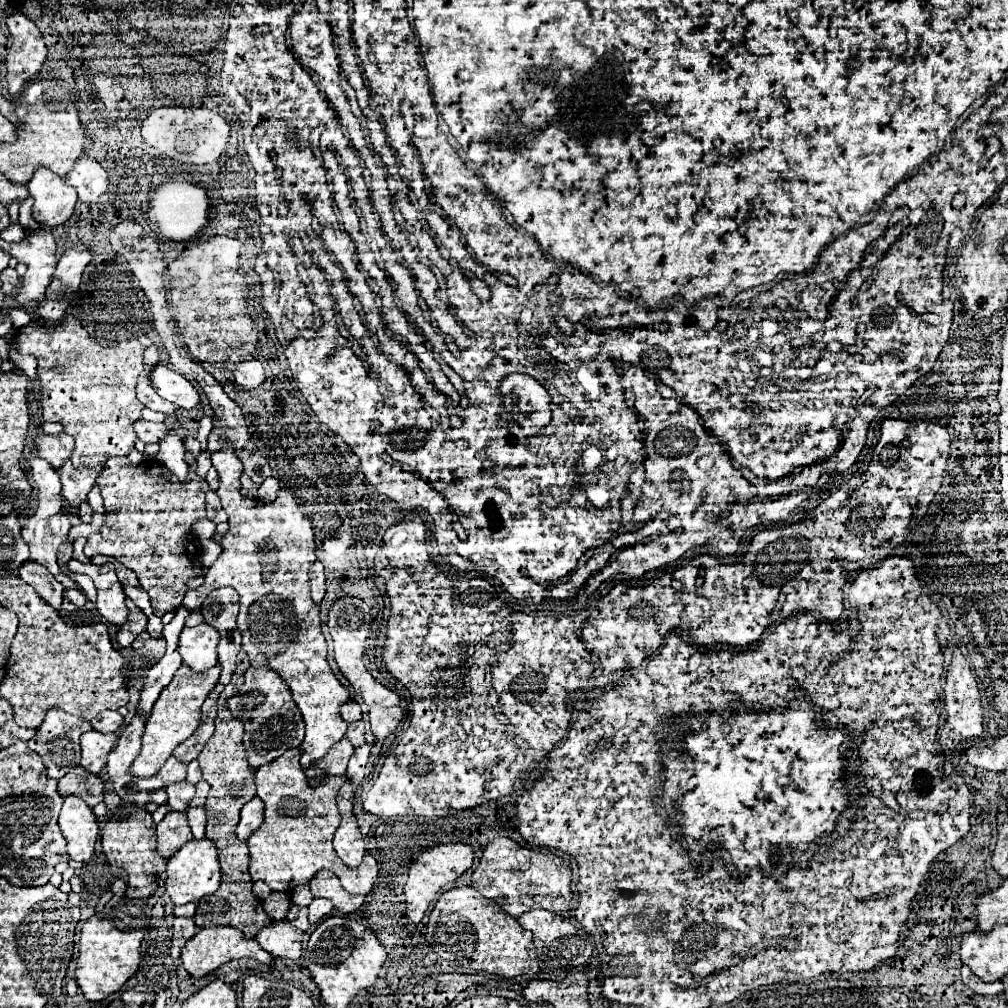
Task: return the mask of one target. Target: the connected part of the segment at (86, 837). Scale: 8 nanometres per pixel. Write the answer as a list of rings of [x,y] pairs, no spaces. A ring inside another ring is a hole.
[[[64,797],[58,825],[68,841],[70,859],[88,861],[94,855],[94,843],[100,831],[92,809],[80,797]]]

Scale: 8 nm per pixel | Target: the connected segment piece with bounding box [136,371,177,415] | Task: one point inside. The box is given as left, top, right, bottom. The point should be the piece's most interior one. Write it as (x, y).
(145, 392)

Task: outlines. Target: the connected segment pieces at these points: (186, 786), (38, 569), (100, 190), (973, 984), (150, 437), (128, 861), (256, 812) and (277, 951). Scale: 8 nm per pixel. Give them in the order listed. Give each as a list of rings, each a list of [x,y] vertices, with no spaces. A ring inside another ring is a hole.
[[[186,780],[172,784],[172,792],[166,792],[168,795],[167,805],[172,811],[186,812],[190,807],[189,801],[195,795],[195,786]]]
[[[26,561],[24,565],[20,565],[18,575],[36,589],[36,593],[40,593],[40,597],[46,599],[46,603],[50,607],[54,607],[56,611],[62,605],[62,585],[38,563],[34,561]]]
[[[82,155],[74,163],[74,169],[66,175],[66,181],[72,187],[76,187],[78,201],[82,201],[82,203],[98,201],[108,189],[106,169],[102,169],[102,165],[96,159],[90,159],[86,155]]]
[[[962,965],[962,981],[974,991],[974,993],[978,993],[978,995],[996,995],[996,993],[1000,993],[1004,987],[1002,987],[1002,981],[996,981],[996,983],[984,983],[984,981],[980,981],[966,965]]]
[[[138,419],[136,425],[134,425],[134,429],[138,433],[138,439],[142,439],[146,445],[160,443],[168,433],[172,433],[172,429],[168,427],[166,421],[162,421],[162,423],[150,423],[150,421]]]
[[[140,809],[140,813],[132,813],[132,817],[120,819],[108,819],[104,827],[104,853],[110,865],[122,867],[128,873],[128,897],[148,897],[158,887],[158,873],[166,869],[166,859],[156,853],[156,837],[154,837],[154,821],[152,815],[146,809]]]
[[[254,797],[250,799],[244,807],[242,807],[242,813],[240,813],[240,823],[236,827],[236,835],[238,839],[246,841],[250,837],[250,833],[254,833],[260,823],[264,819],[264,803],[260,797]]]
[[[272,921],[266,925],[258,935],[256,941],[262,949],[266,949],[270,955],[284,957],[284,959],[298,959],[302,951],[302,937],[304,933],[290,925],[290,921]]]

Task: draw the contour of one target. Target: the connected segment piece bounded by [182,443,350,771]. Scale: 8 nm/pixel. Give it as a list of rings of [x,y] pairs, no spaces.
[[[224,443],[222,449],[212,453],[212,465],[216,467],[220,475],[220,487],[218,487],[218,497],[222,501],[222,507],[228,513],[228,523],[230,529],[222,537],[222,553],[214,561],[214,565],[205,573],[205,581],[202,587],[196,591],[188,591],[182,605],[188,609],[198,609],[200,603],[206,599],[213,590],[230,586],[240,595],[240,613],[238,613],[238,631],[242,635],[242,649],[250,657],[252,667],[270,667],[276,671],[284,683],[290,687],[292,699],[296,707],[300,709],[304,723],[306,723],[306,735],[300,745],[300,767],[302,771],[308,771],[314,767],[334,743],[338,743],[344,733],[346,733],[346,721],[340,717],[340,707],[350,701],[350,693],[346,687],[340,685],[332,669],[328,667],[326,661],[326,641],[320,631],[320,609],[318,605],[310,599],[310,581],[308,581],[308,569],[316,561],[314,551],[314,529],[310,519],[300,511],[296,497],[280,489],[280,497],[276,503],[262,503],[258,499],[246,499],[240,495],[240,475],[244,471],[242,461],[236,457],[234,449],[230,443]]]

